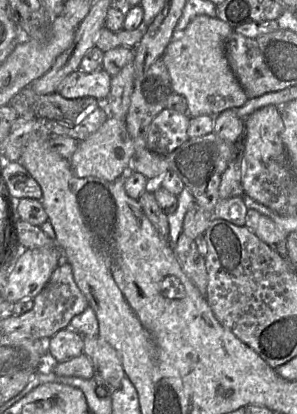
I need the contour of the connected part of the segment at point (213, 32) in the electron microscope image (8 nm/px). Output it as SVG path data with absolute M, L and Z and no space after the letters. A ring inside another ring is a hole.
M196 16L183 32L172 39L162 56L170 76L172 92L183 95L186 98L190 117L201 115L217 116L226 109L242 107L249 100L230 68L224 52L225 43L233 31L234 28L232 26L218 17Z

